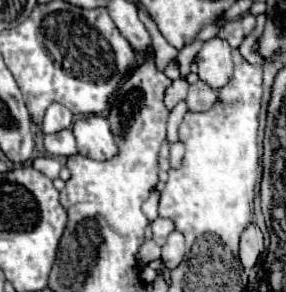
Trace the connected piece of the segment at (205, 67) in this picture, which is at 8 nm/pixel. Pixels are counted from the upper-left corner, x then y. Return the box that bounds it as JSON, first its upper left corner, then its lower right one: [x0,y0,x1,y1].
[194,37,232,89]

